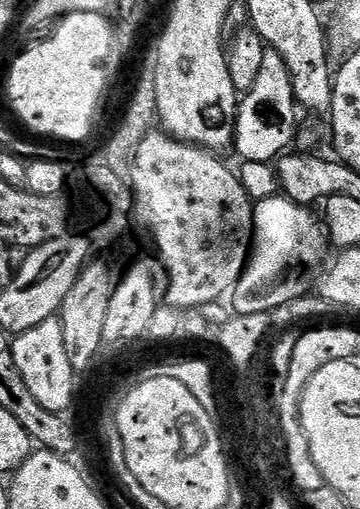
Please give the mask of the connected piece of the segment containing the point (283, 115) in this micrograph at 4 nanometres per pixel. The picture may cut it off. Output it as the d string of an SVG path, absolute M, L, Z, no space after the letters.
M266 47L259 78L255 78L251 90L240 97L237 105L237 131L233 133L233 144L240 159L264 164L276 161L288 149L285 147L296 141L299 131L297 112L299 105L287 62L283 62L274 48Z

